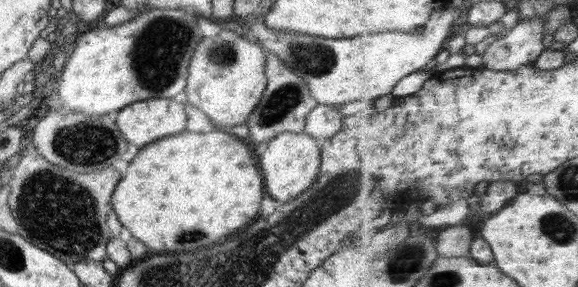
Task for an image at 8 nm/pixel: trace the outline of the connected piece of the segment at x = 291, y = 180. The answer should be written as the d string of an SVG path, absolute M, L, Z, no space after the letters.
M281 132L271 141L268 147L260 155L261 175L265 184L265 190L274 200L288 202L308 190L317 181L321 165L321 150L319 140L304 133Z

